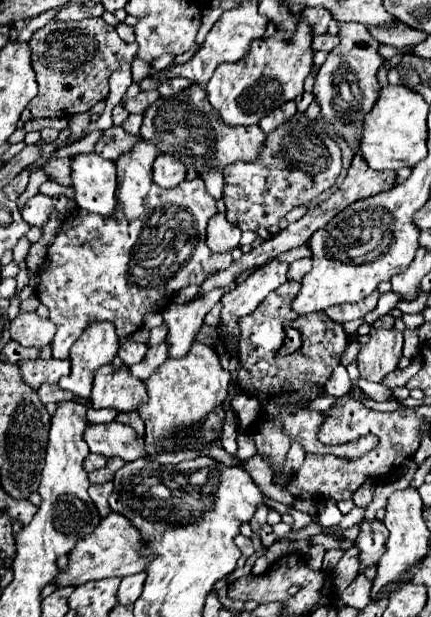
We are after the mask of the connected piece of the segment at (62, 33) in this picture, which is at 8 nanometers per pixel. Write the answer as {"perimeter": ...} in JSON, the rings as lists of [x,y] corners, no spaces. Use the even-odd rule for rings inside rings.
{"perimeter":[[[101,17],[81,21],[49,21],[43,29],[35,31],[29,47],[33,51],[33,71],[37,73],[39,93],[23,109],[21,121],[39,117],[71,117],[89,111],[97,101],[109,93],[109,75],[121,65],[131,63],[137,55],[137,43],[119,39],[115,27],[107,25]]]}

